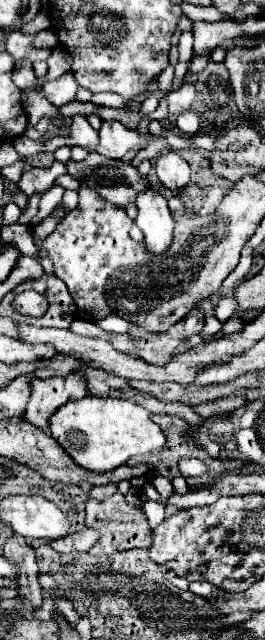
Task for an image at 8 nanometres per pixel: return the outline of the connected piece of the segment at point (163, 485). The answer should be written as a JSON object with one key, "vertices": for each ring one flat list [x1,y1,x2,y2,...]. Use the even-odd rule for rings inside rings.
{"vertices":[[153,472,153,474,151,474,151,482,153,482,155,490,161,494,161,498,163,498,163,500,171,496,171,492,173,492,173,486,171,486,171,482,169,482,165,476,161,476,161,474]]}

